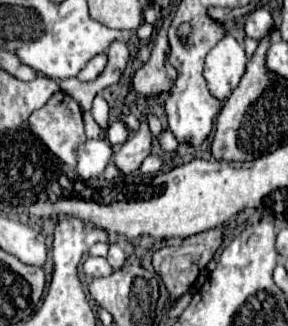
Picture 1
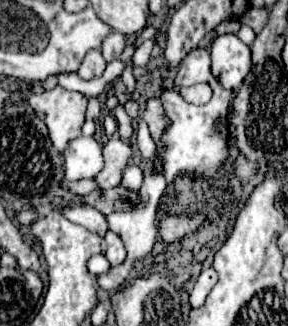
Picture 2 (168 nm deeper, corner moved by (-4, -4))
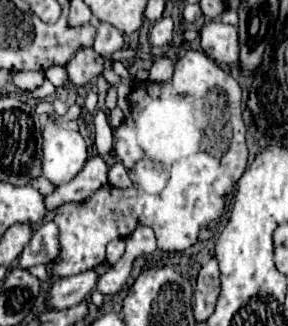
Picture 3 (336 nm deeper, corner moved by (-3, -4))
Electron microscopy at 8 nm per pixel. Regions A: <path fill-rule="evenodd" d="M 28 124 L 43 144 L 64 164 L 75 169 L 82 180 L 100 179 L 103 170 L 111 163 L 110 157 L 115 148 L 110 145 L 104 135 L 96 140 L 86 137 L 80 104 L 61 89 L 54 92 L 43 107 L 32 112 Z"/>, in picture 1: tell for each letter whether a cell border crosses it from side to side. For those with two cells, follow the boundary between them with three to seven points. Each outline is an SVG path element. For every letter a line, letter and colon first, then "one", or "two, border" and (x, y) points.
A: two, border (88, 139), (85, 139), (77, 147), (75, 168)

